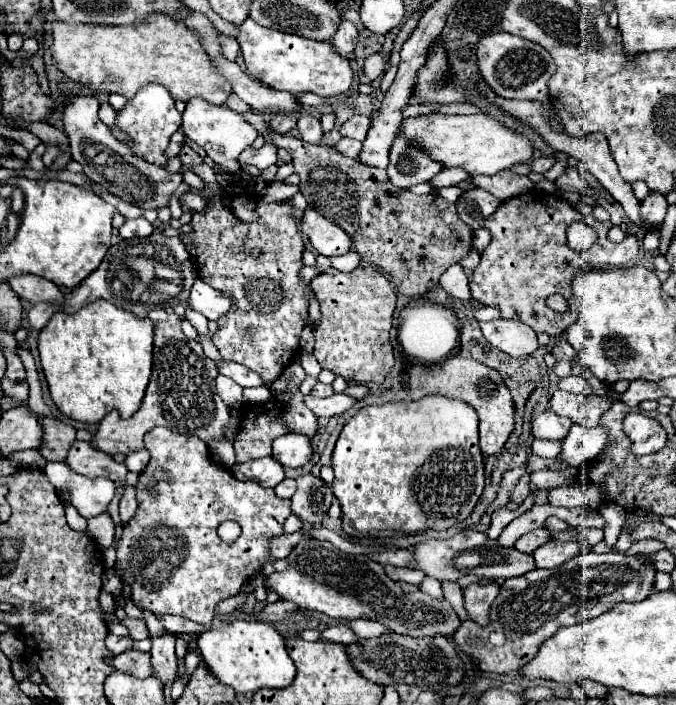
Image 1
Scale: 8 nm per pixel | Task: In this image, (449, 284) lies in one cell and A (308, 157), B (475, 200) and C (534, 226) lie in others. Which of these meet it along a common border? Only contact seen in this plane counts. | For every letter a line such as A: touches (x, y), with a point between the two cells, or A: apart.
A: touches (445, 270)
B: apart
C: touches (469, 289)

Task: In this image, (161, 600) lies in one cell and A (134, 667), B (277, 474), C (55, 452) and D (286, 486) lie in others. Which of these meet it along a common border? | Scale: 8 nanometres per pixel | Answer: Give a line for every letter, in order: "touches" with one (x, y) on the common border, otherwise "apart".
A: apart
B: touches (249, 480)
C: apart
D: touches (278, 496)

